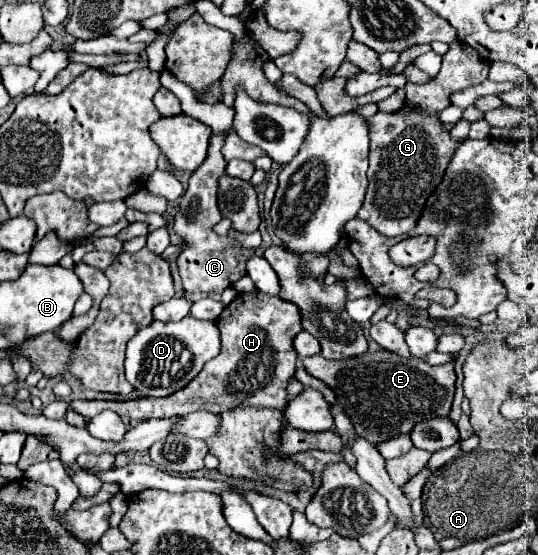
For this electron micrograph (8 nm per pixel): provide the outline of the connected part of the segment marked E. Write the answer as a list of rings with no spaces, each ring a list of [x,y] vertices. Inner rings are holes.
[[[386,349],[340,361],[312,355],[306,357],[302,365],[312,377],[324,381],[336,393],[336,399],[350,417],[356,433],[372,445],[398,435],[408,435],[416,423],[430,417],[446,417],[450,413],[456,389],[456,373],[452,363],[432,367],[426,361],[412,357],[406,359]]]

